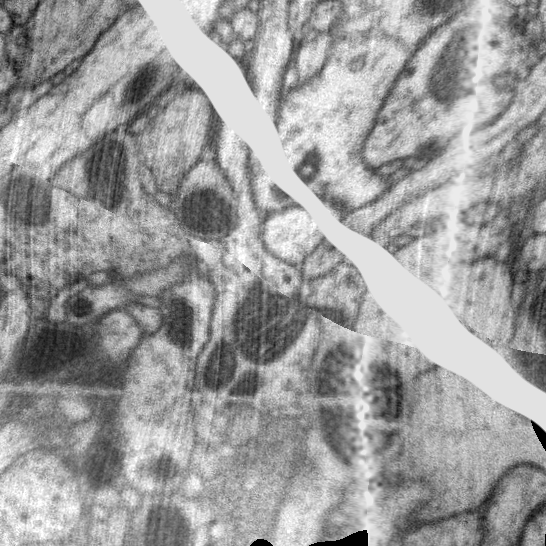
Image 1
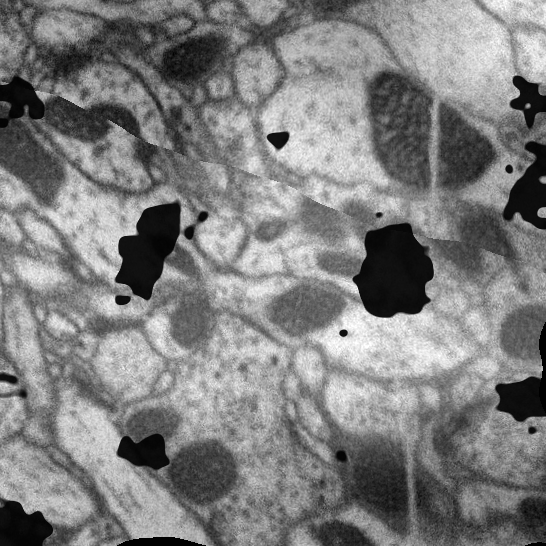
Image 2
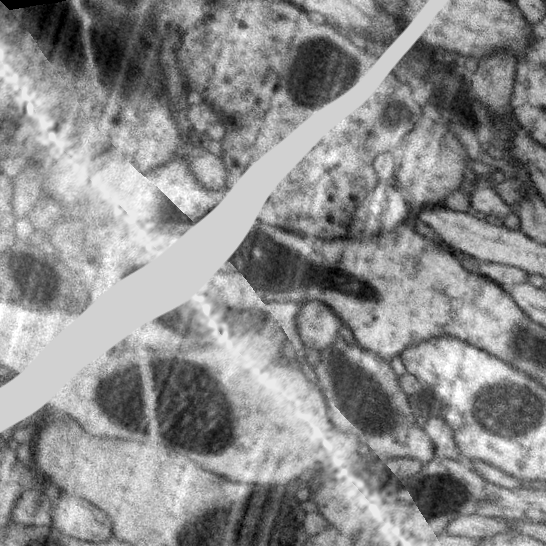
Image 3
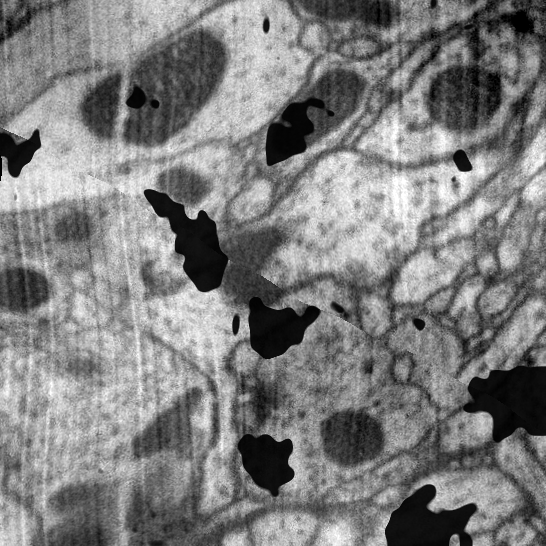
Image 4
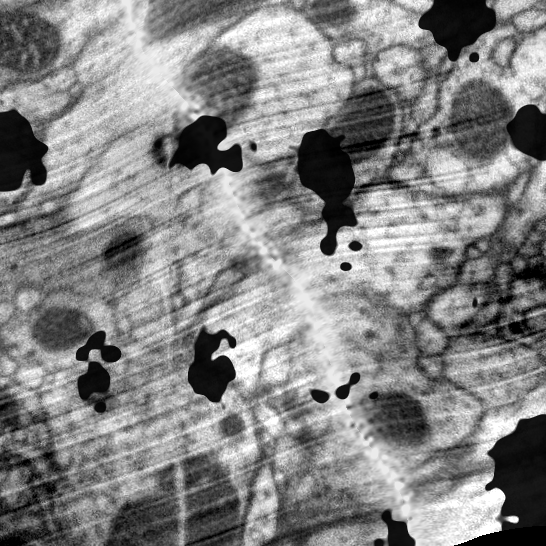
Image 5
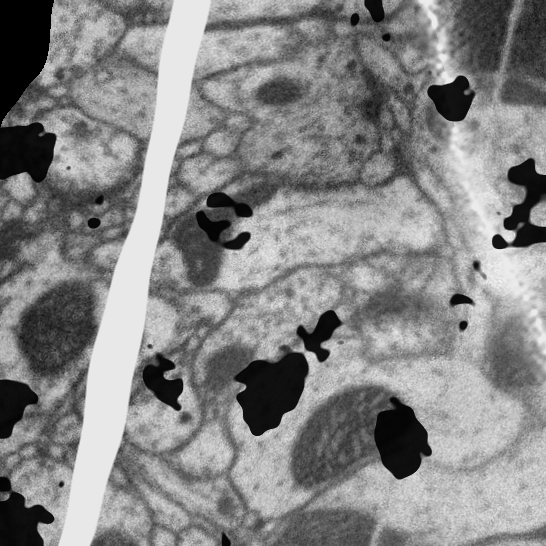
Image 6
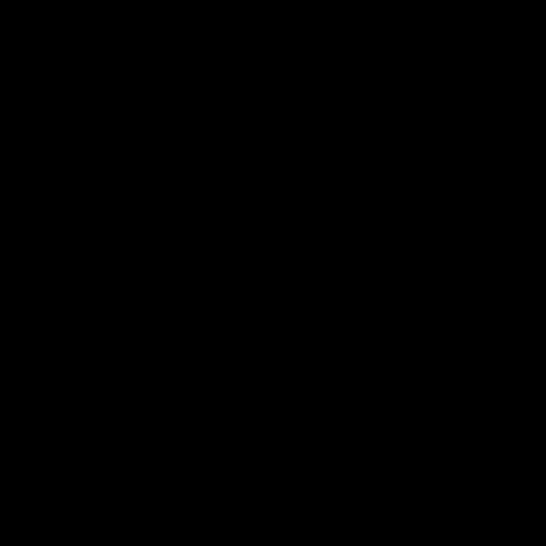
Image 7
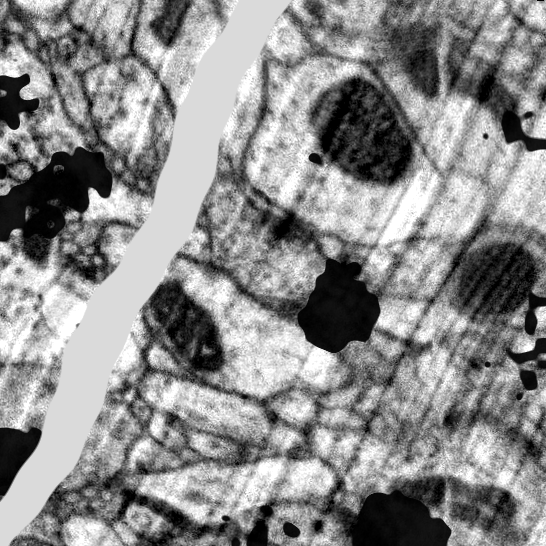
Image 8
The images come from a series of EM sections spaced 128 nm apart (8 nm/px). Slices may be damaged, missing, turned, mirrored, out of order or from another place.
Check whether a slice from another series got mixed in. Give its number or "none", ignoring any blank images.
none

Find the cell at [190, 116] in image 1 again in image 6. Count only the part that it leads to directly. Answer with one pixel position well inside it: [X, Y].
[122, 93]

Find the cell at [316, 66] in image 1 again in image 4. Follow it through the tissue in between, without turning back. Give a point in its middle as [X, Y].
[538, 155]

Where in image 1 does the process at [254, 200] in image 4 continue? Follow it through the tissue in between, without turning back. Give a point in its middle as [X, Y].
[293, 232]

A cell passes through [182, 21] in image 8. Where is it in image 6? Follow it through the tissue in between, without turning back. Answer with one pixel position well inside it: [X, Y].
[207, 452]

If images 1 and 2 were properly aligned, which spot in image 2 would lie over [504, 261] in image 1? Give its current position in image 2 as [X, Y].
[281, 41]

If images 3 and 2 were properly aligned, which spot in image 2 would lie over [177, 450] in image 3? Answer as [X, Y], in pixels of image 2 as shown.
[417, 86]

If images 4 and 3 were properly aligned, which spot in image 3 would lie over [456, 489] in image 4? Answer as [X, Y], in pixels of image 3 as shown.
[436, 31]

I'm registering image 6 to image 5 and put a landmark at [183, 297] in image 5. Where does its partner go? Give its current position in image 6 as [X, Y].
[463, 277]

